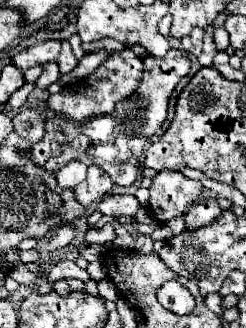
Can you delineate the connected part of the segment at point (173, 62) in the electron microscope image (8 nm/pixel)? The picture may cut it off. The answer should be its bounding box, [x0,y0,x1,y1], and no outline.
[33,49,191,187]

